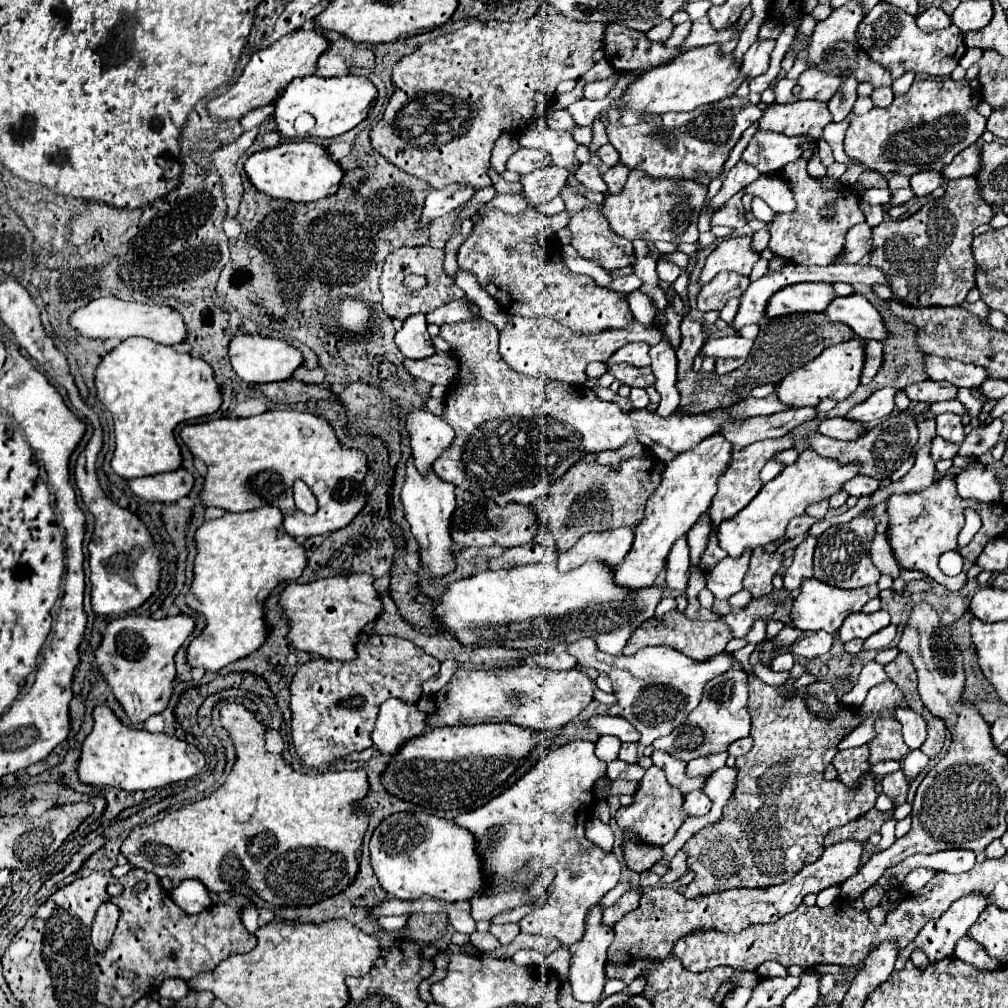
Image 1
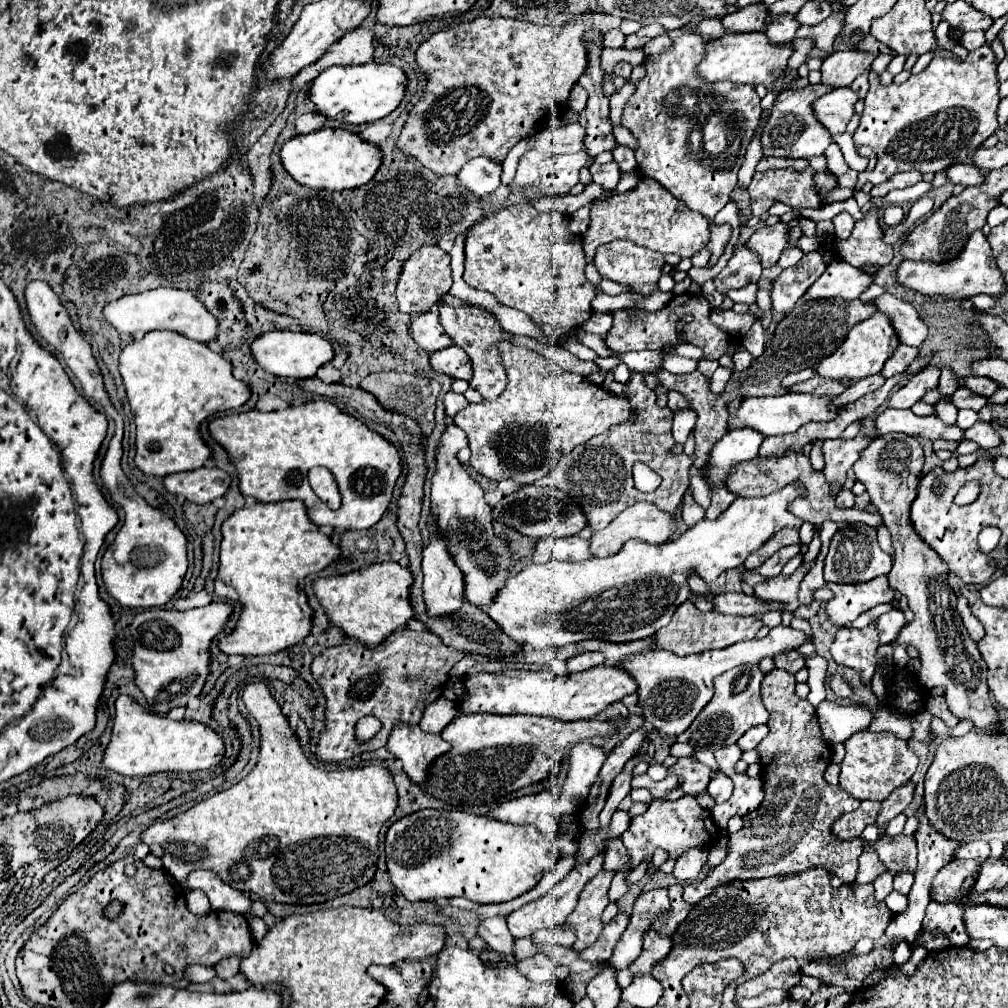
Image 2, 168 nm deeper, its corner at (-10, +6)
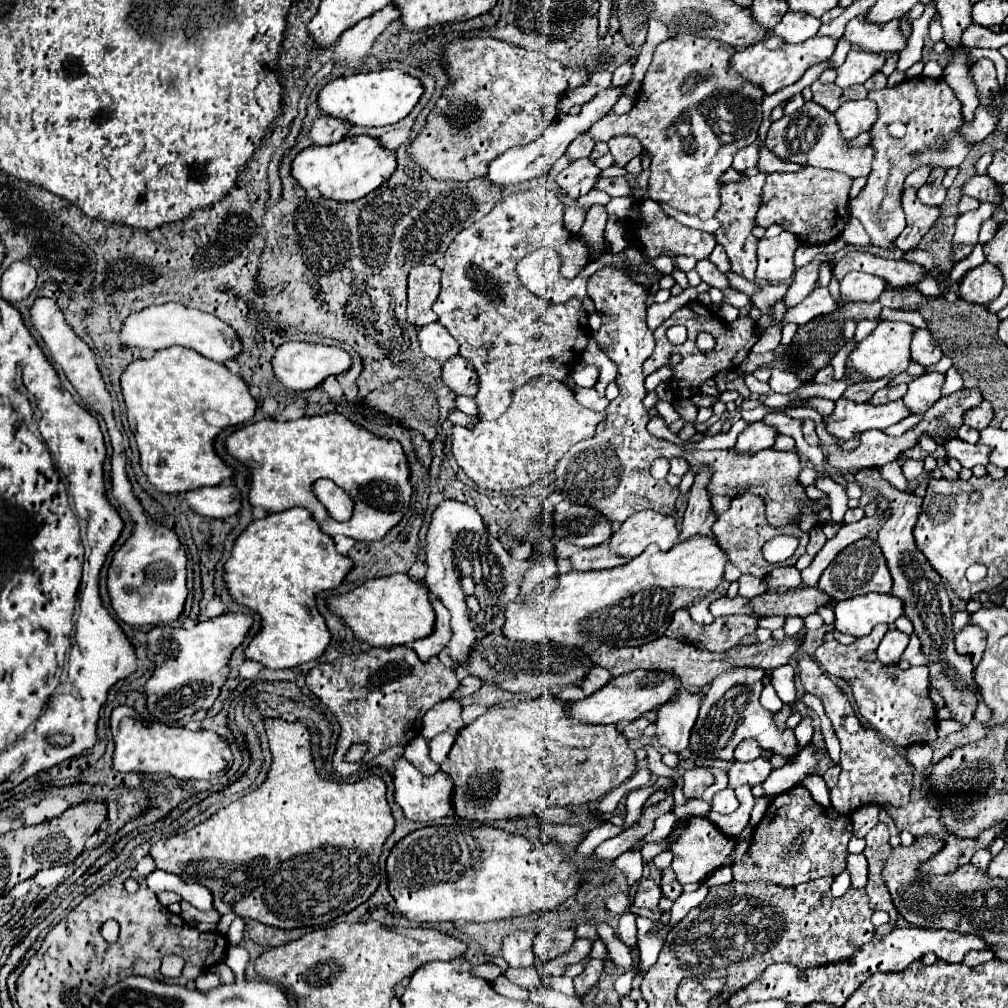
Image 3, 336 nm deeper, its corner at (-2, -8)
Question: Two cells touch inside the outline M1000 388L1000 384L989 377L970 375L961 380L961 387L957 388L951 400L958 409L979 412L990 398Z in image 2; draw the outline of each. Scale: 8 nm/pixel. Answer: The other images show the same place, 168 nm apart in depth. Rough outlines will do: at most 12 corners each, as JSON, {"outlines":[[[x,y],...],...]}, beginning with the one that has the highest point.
{"outlines":[[[974,375],[961,386],[990,398],[1000,388],[991,378]],[[961,386],[951,400],[956,408],[977,413],[986,406],[986,396]]]}

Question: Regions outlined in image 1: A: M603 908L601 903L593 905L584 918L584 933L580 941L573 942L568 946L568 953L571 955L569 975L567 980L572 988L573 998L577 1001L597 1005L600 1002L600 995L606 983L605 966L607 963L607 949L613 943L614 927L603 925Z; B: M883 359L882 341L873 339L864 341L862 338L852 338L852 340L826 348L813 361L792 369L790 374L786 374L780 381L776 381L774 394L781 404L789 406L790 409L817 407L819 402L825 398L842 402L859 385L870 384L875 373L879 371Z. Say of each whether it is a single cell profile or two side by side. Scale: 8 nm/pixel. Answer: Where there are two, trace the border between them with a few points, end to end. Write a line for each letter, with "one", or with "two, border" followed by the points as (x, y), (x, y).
A: one
B: two, border (864, 341), (863, 367), (859, 376), (860, 384)

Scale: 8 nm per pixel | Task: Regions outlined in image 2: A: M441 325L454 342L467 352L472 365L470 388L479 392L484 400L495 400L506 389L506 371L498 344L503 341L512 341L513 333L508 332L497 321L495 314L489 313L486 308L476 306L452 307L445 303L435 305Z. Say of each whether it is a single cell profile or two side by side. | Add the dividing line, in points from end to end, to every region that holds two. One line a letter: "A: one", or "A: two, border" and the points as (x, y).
A: one

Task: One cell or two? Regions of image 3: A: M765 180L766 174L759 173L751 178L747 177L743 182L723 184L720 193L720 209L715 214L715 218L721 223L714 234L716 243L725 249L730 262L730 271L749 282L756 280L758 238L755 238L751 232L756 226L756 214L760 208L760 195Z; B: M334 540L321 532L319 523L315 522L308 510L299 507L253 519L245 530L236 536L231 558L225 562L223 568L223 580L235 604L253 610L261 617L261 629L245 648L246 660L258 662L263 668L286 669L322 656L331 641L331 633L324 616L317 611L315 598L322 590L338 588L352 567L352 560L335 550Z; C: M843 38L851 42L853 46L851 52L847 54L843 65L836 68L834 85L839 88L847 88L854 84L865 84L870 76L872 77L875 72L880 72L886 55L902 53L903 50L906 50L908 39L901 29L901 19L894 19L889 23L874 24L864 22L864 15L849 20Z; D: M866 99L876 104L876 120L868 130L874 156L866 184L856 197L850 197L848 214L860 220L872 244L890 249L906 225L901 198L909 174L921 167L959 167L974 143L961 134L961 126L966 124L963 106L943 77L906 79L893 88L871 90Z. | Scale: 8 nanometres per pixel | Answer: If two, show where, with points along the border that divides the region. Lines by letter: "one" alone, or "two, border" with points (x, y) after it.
A: one
B: one
C: two, border (852, 47), (855, 46), (868, 52), (883, 53), (885, 55)
D: one

